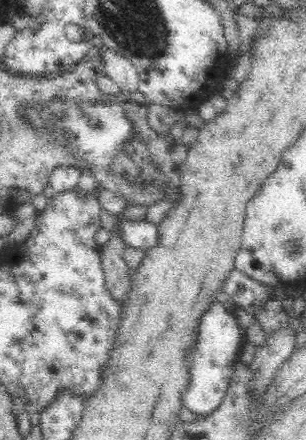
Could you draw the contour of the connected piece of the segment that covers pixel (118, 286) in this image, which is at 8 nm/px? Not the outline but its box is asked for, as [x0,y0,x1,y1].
[100,230,131,302]

